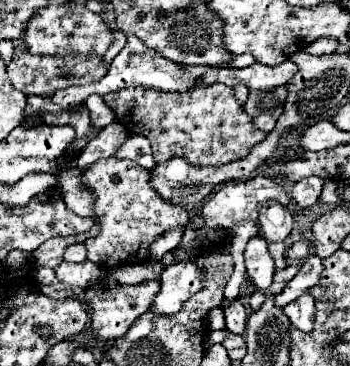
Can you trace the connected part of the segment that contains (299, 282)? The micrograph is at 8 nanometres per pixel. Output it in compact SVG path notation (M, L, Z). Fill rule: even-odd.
M314 253L308 255L308 259L304 261L302 269L294 275L294 279L288 283L288 287L276 297L276 305L284 307L290 301L294 301L296 297L300 297L302 293L308 293L310 287L314 287L320 281L322 269L324 269L322 259L318 259Z

